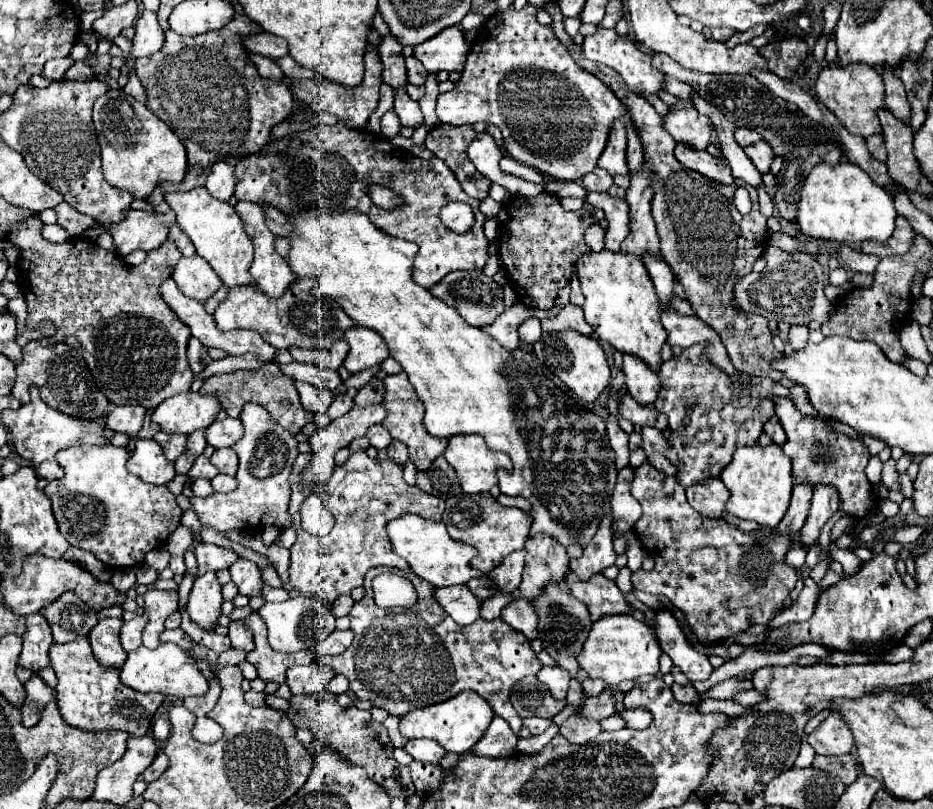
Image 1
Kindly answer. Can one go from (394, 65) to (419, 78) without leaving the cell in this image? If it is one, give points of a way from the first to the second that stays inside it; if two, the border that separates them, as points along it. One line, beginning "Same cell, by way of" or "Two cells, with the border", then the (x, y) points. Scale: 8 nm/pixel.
Two cells, with the border (404, 58), (406, 63), (406, 74), (408, 83)

